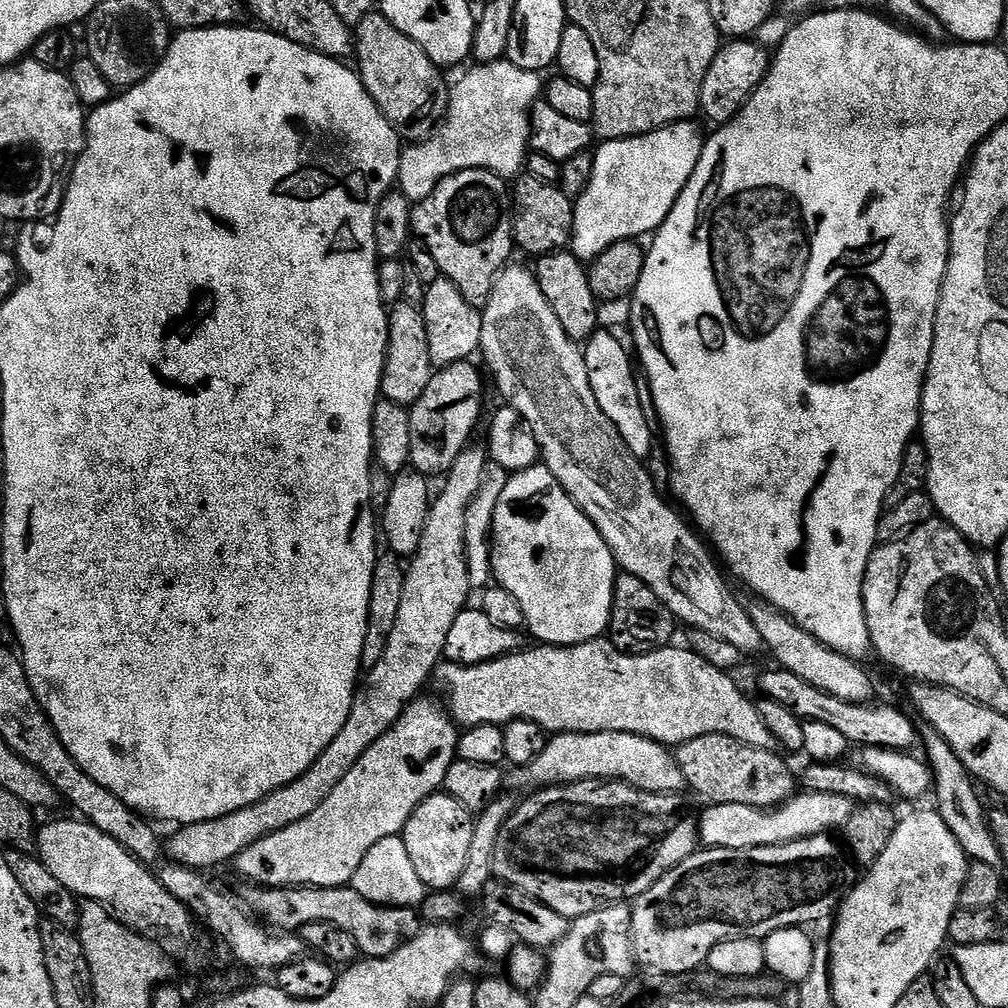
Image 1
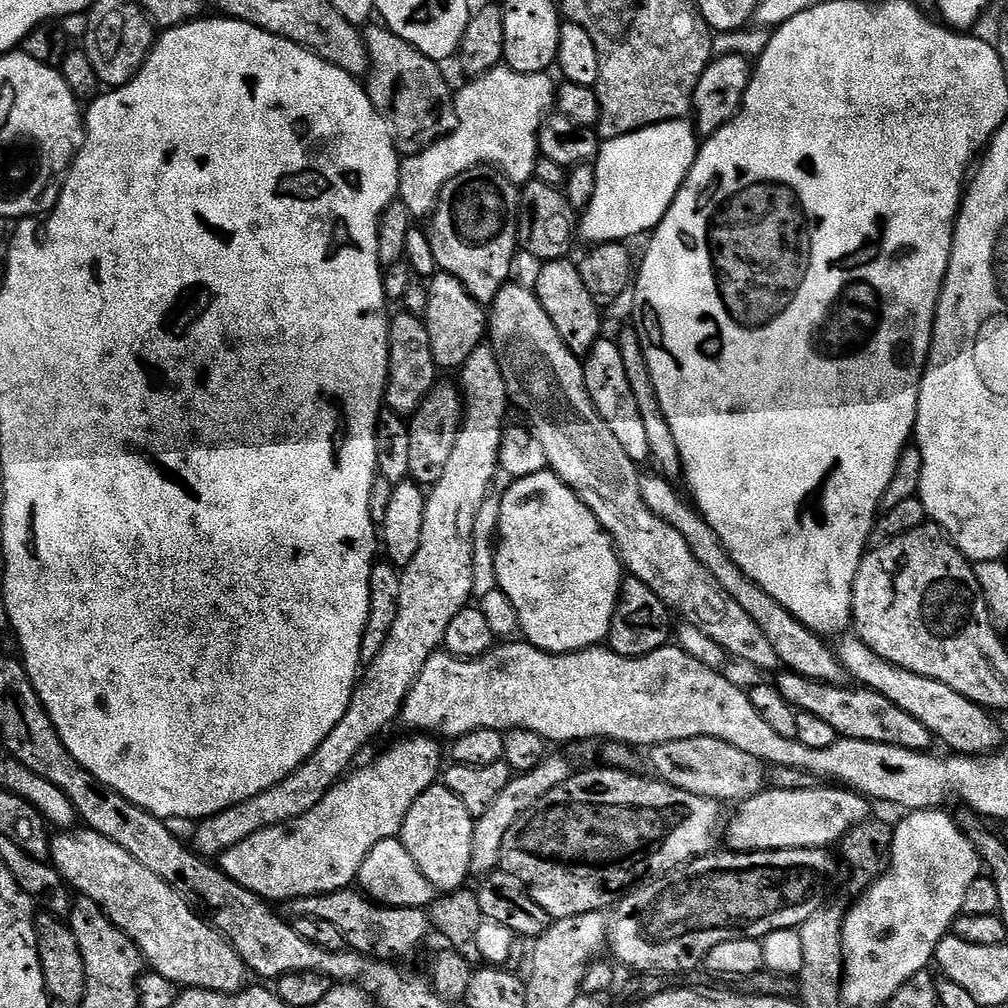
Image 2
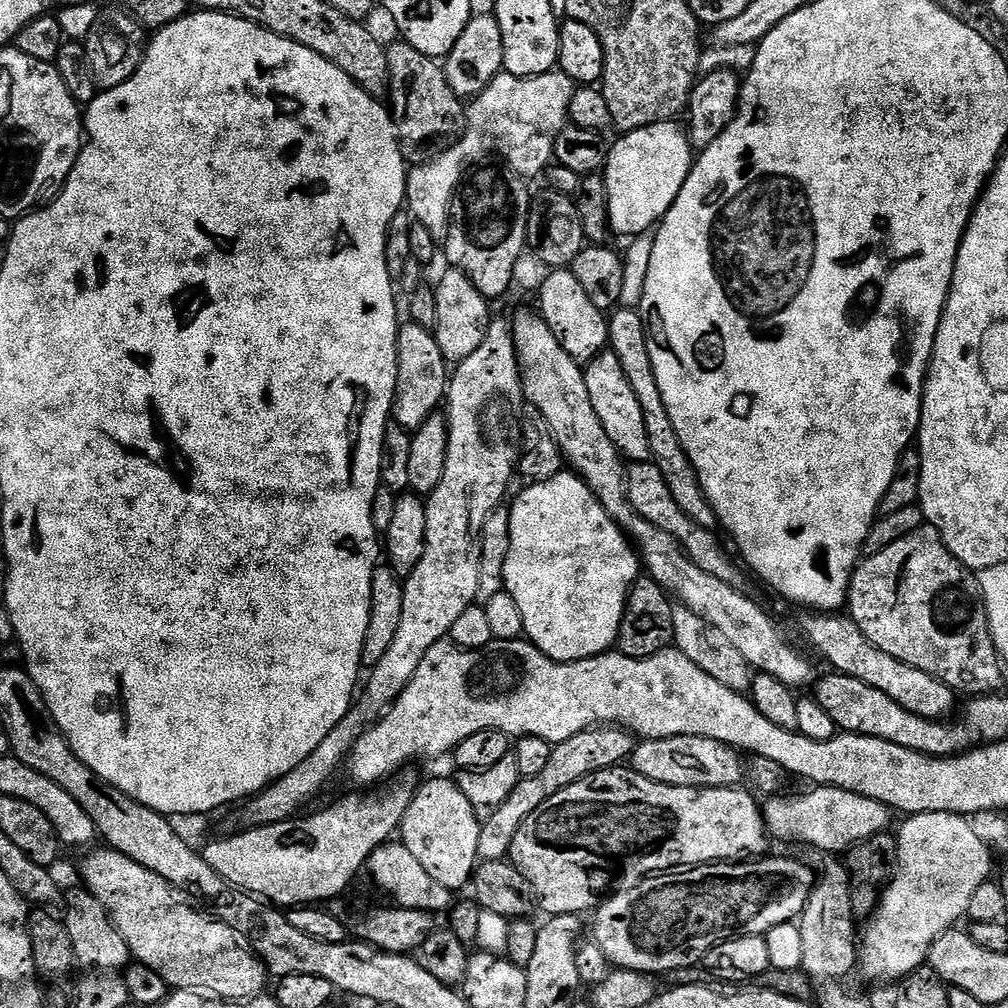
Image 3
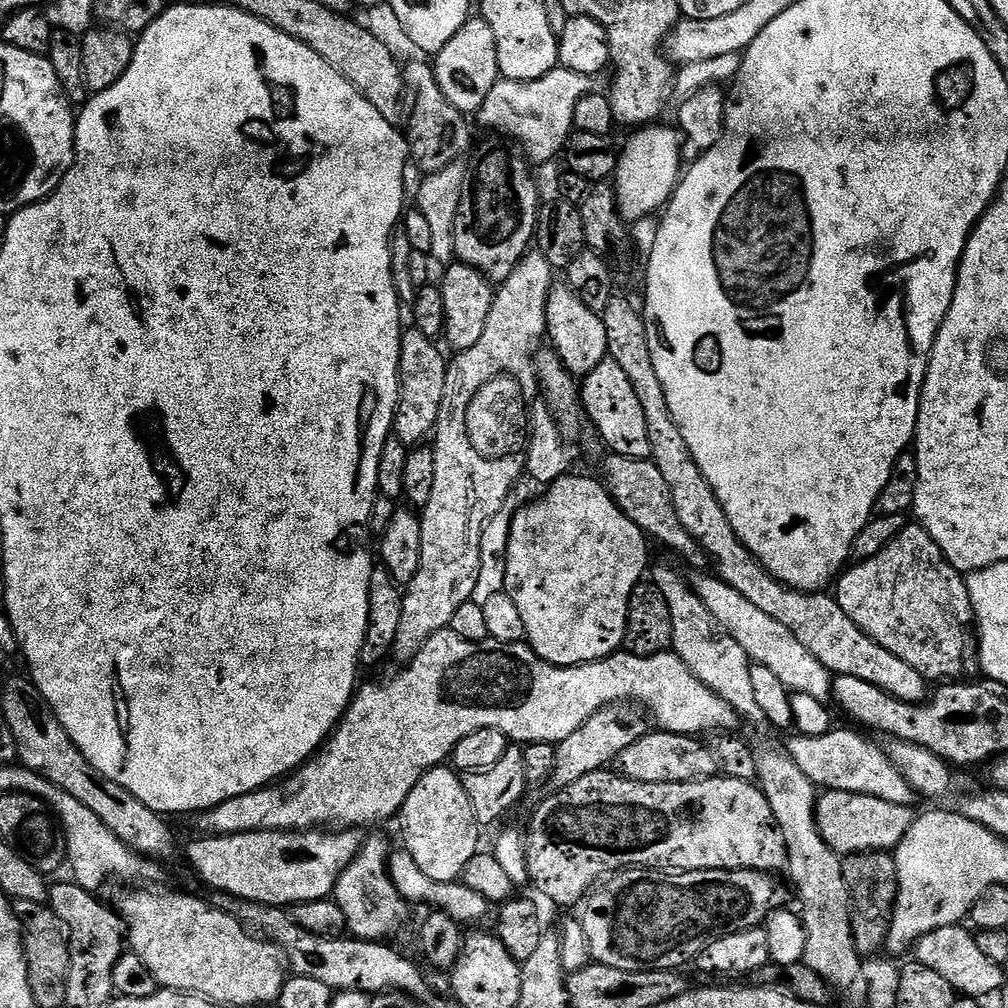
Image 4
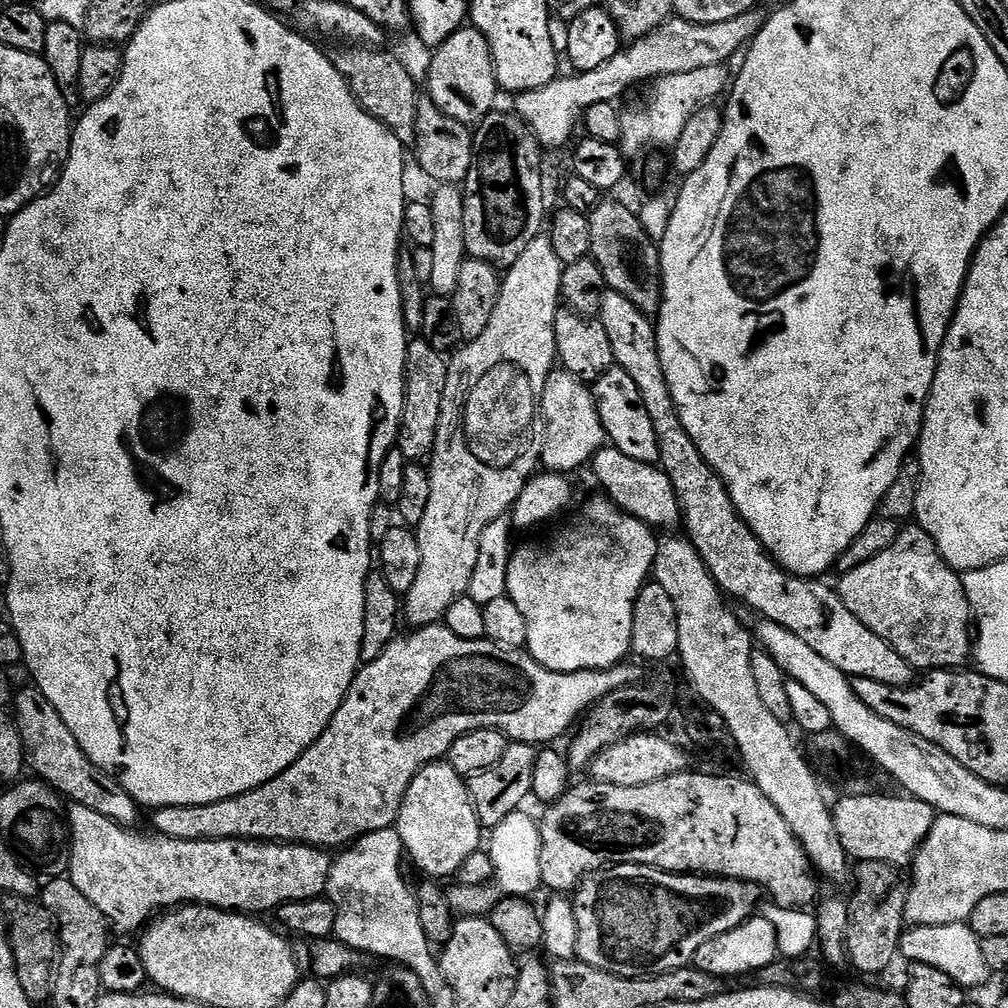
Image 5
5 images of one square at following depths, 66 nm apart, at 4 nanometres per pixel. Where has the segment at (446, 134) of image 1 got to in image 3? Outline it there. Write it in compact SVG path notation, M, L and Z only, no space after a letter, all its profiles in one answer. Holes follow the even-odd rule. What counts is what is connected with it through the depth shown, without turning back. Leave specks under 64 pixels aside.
M501 70L467 105L464 135L433 160L415 165L408 173L406 208L415 223L426 226L437 242L448 236L450 206L465 176L483 156L497 152L503 163L520 176L543 177L553 163L558 134L569 123L570 98L577 85L565 72L553 70L537 76L515 76Z

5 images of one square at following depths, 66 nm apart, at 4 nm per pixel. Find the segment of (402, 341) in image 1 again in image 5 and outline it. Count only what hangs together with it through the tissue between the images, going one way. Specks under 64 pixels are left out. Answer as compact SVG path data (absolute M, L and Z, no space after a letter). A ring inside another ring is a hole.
M422 338L409 343L408 357L404 363L404 416L400 419L398 447L409 462L424 462L431 457L438 438L438 422L442 418L442 394L446 394L448 360L445 353L434 350Z

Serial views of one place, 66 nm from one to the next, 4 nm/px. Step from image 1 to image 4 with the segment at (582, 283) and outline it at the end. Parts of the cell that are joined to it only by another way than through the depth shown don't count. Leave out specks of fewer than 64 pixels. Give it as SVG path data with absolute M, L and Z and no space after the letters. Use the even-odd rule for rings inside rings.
M566 282L553 283L548 295L546 340L547 343L552 343L549 344L551 351L559 356L564 368L577 378L590 374L590 370L597 369L604 360L609 359L603 315L590 310L590 306L586 306L586 302L582 302L582 298L578 298L578 294Z

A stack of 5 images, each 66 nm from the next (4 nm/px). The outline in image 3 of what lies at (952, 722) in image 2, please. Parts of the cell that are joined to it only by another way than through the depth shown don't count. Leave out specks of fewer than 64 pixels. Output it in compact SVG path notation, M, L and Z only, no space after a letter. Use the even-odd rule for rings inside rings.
M847 615L805 616L808 617L804 620L804 636L812 643L813 650L829 664L829 669L838 671L843 676L858 678L858 682L866 682L866 686L874 686L874 690L882 690L882 694L894 698L894 702L898 702L902 710L910 710L910 714L918 714L927 720L938 721L953 715L958 696L950 686L946 686L938 678L914 666L906 666L906 662L898 662L898 658L890 658L886 650L878 650L878 646L871 644L866 634L862 634L862 630L858 630L856 623ZM952 707L954 707L953 712Z

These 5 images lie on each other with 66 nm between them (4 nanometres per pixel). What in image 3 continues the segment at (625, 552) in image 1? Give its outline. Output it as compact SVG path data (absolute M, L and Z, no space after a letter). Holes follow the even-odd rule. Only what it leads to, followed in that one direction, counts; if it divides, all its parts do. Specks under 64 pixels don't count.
M532 311L522 313L517 320L513 319L511 326L520 380L524 383L525 401L529 405L533 404L540 411L541 418L548 423L548 432L571 471L583 478L598 502L602 502L610 518L634 541L647 575L657 580L664 591L677 601L680 599L679 603L683 607L705 620L709 628L717 628L726 642L730 642L730 646L734 646L734 650L746 658L749 668L770 674L794 690L800 690L803 684L811 685L814 680L811 662L794 645L788 644L775 622L750 597L744 596L748 594L739 588L726 586L726 582L718 582L718 578L698 570L682 546L678 546L676 539L643 520L632 509L628 501L625 461L614 442L610 442L606 430L602 430L598 414L594 414L590 394L586 394L584 368L574 358L570 358L562 346L558 346L558 338L554 338L547 322Z

